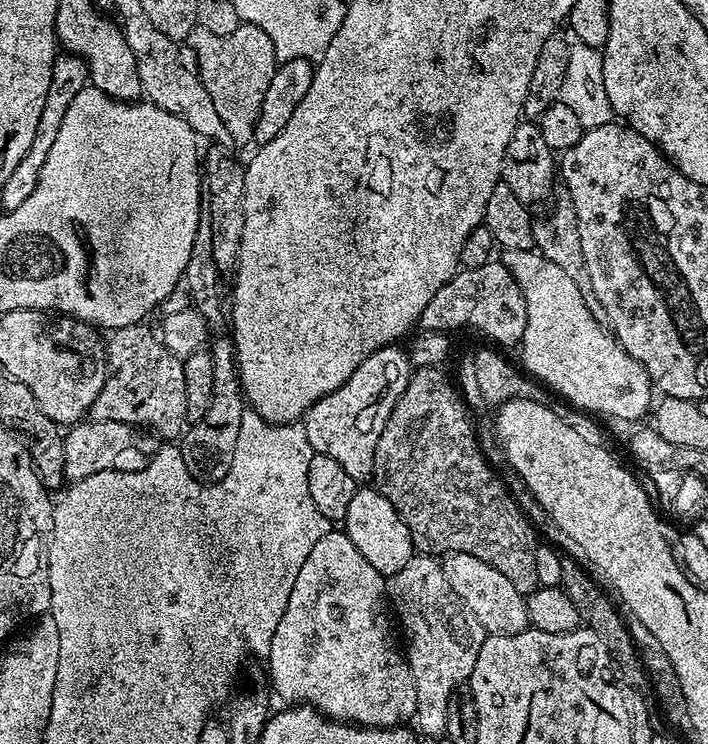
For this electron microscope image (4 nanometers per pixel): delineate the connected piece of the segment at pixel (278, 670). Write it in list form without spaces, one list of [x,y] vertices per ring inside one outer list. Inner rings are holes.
[[[329,530],[322,538],[318,538],[318,542],[315,544],[314,550],[310,550],[306,562],[302,562],[302,570],[298,570],[298,579],[294,581],[294,590],[290,590],[290,602],[286,602],[286,614],[282,614],[282,622],[278,622],[278,630],[274,630],[274,638],[266,653],[266,676],[270,681],[271,691],[273,693],[276,691],[282,699],[288,700],[284,702],[289,705],[315,708],[317,712],[337,722],[365,728],[395,728],[407,725],[416,714],[414,678],[405,653],[401,651],[398,644],[398,649],[396,649],[396,644],[392,641],[392,628],[394,632],[394,620],[390,615],[390,605],[386,599],[385,576],[378,570],[374,570],[374,566],[362,556],[358,546],[354,546],[354,542],[344,531]]]

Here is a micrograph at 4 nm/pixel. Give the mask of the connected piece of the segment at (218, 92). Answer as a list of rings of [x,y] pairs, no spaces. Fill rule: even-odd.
[[[241,23],[232,34],[212,34],[210,30],[197,26],[187,43],[196,51],[198,70],[202,78],[202,86],[206,86],[206,94],[214,102],[218,118],[226,125],[232,144],[252,144],[254,126],[258,122],[258,114],[262,110],[262,98],[270,86],[270,78],[274,78],[278,63],[274,42],[266,31],[252,23]]]

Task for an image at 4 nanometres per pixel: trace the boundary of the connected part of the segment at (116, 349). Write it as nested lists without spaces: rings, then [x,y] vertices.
[[[147,323],[132,324],[129,328],[122,328],[111,333],[107,337],[108,349],[108,381],[104,383],[102,394],[94,402],[90,409],[93,420],[113,420],[114,422],[126,422],[135,424],[141,430],[153,428],[165,436],[165,441],[172,442],[185,431],[189,423],[188,418],[188,377],[186,364],[179,356],[175,356],[166,348],[164,341],[155,331],[147,328]]]

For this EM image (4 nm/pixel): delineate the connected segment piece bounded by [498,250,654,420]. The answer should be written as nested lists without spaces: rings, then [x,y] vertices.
[[[503,250],[498,259],[520,283],[520,289],[526,298],[526,330],[518,345],[520,356],[524,359],[523,367],[541,385],[549,389],[552,387],[558,395],[565,396],[570,403],[577,404],[588,412],[601,412],[602,415],[613,416],[616,420],[647,417],[654,400],[654,385],[648,379],[646,370],[616,341],[611,331],[596,320],[594,314],[588,312],[582,293],[578,291],[578,286],[570,282],[566,270],[561,270],[554,262],[550,262],[550,258],[535,250]]]

